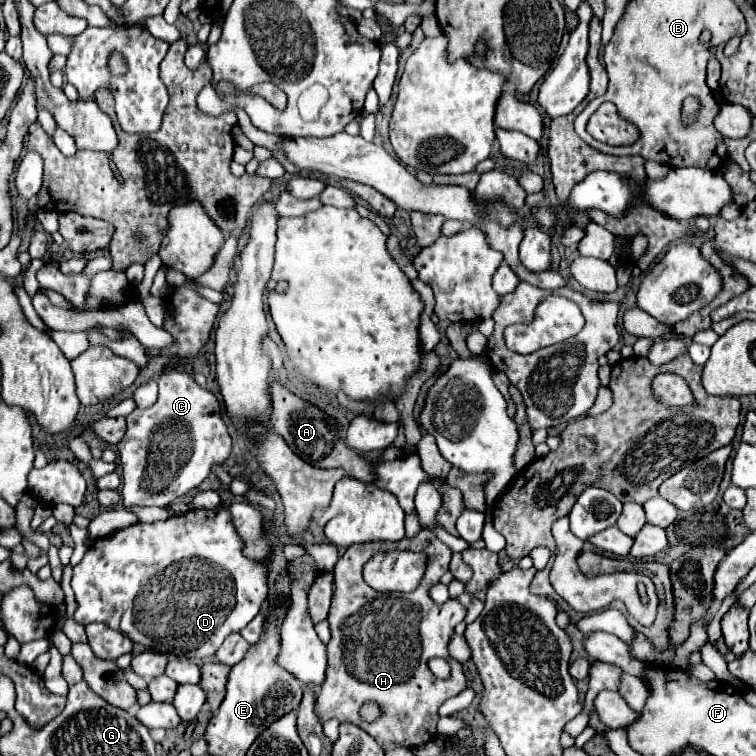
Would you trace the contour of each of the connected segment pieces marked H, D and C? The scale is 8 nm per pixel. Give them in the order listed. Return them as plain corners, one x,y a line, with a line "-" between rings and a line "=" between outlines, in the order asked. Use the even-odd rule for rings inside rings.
421,529
413,539
403,539
399,543
401,545
383,543
383,541
359,543
359,545
349,547
345,551
345,555
337,561
333,601
331,601
331,609
329,609
329,617
327,617
329,629
331,629
331,641
327,645
329,665
327,665
325,681
317,695
317,715
321,721
337,717
339,721
351,721
355,725
361,725
361,729
365,729
371,737
375,737
383,749
389,749
393,745
405,745
407,749
415,749
417,745
431,741
435,737
435,727
437,727
437,719
439,719
437,709
441,707
441,703
449,697
459,695
467,687
461,663
450,658
451,655
447,649
447,645
455,633
455,625
461,623
465,617
465,607
457,599
449,599
447,603
437,605
429,595
429,589
439,583
441,575
449,567
451,549
429,529
-
393,547
423,551
429,557
425,577
421,579
419,587
411,593
379,593
363,581
361,569
363,569
365,561
369,561
369,557
373,557
375,553
389,551
-
431,657
443,657
449,660
451,677
447,681
437,679
429,671
427,661
-
365,703
381,705
381,717
377,717
373,723
367,723
361,719
361,705
365,705
=
227,505
217,509
193,509
183,515
173,515
167,521
135,523
115,531
115,535
97,539
87,549
85,557
73,567
71,587
75,591
77,609
73,619
81,625
105,623
115,631
125,629
123,619
129,617
129,639
143,647
187,657
205,659
213,657
227,635
241,631
261,609
267,597
267,571
263,563
249,561
241,553
241,539
229,523
-
223,551
231,559
231,567
213,563
213,553
=
163,371
157,379
159,399
149,409
135,409
127,417
127,433
119,441
123,467
123,507
169,507
175,499
197,489
211,473
211,465
223,463
231,453
231,437
221,417
215,395
199,387
191,375

